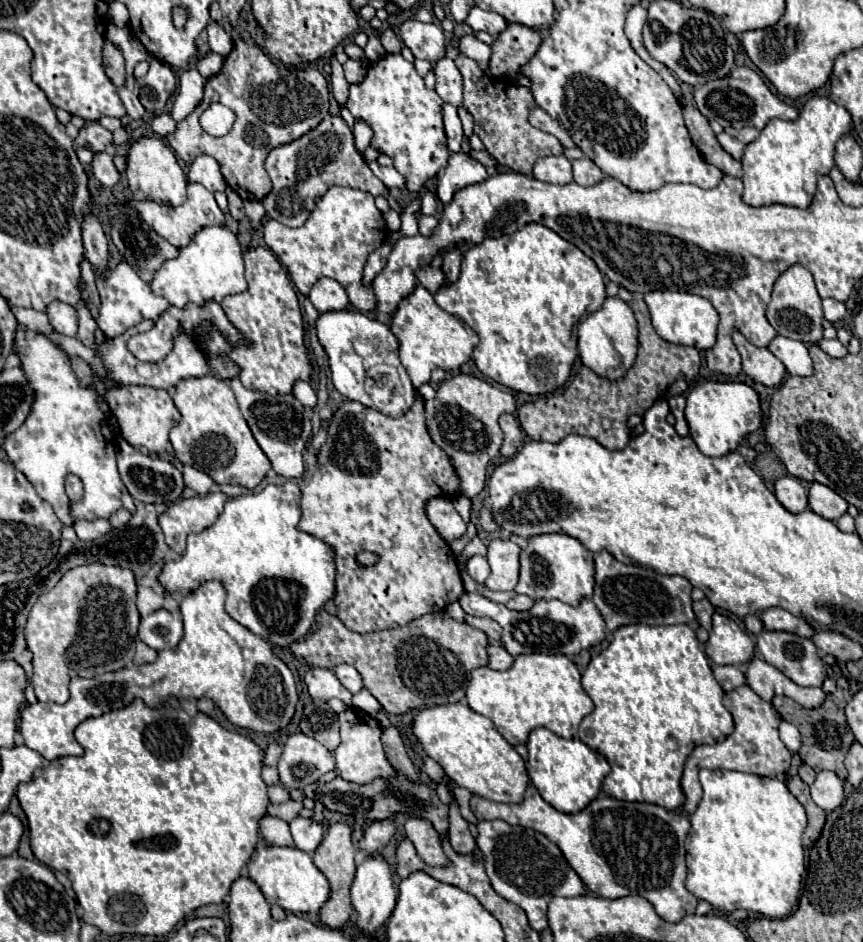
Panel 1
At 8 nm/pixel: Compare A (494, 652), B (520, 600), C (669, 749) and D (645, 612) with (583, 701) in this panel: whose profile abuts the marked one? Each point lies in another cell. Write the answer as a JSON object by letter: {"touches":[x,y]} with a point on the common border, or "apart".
{"A":{"touches":[500,669]},"B":"apart","C":{"touches":[591,701]},"D":"apart"}

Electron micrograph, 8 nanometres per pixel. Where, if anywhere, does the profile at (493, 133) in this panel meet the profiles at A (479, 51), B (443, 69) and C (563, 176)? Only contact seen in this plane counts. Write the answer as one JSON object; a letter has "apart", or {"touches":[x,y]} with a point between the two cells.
{"A":{"touches":[474,60]},"B":{"touches":[462,80]},"C":{"touches":[544,156]}}

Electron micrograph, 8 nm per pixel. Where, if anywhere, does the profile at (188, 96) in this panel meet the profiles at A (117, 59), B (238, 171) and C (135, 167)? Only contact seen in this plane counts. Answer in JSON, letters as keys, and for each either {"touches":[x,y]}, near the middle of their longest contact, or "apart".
{"A":"apart","B":{"touches":[196,105]},"C":"apart"}

